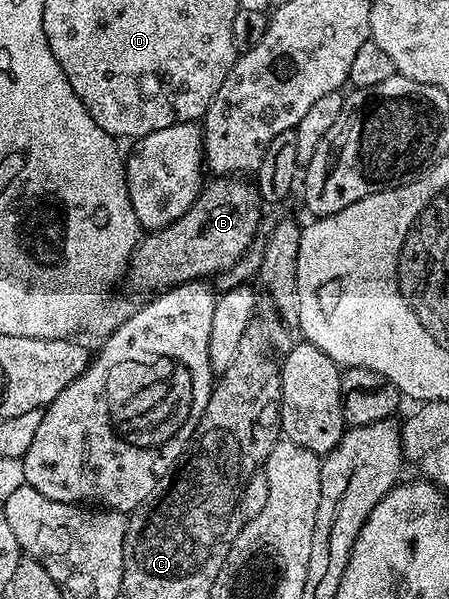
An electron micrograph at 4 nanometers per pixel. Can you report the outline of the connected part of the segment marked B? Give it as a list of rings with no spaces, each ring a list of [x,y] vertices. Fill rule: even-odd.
[[[220,175],[210,180],[205,182],[202,192],[194,200],[192,207],[188,207],[188,211],[184,211],[180,219],[176,219],[163,229],[147,232],[139,240],[128,266],[128,281],[130,277],[132,288],[149,294],[151,291],[172,289],[175,285],[183,285],[185,281],[213,278],[233,267],[259,236],[258,224],[262,221],[264,202],[259,197],[257,188],[251,182],[250,185],[246,182],[249,180],[238,175]]]

